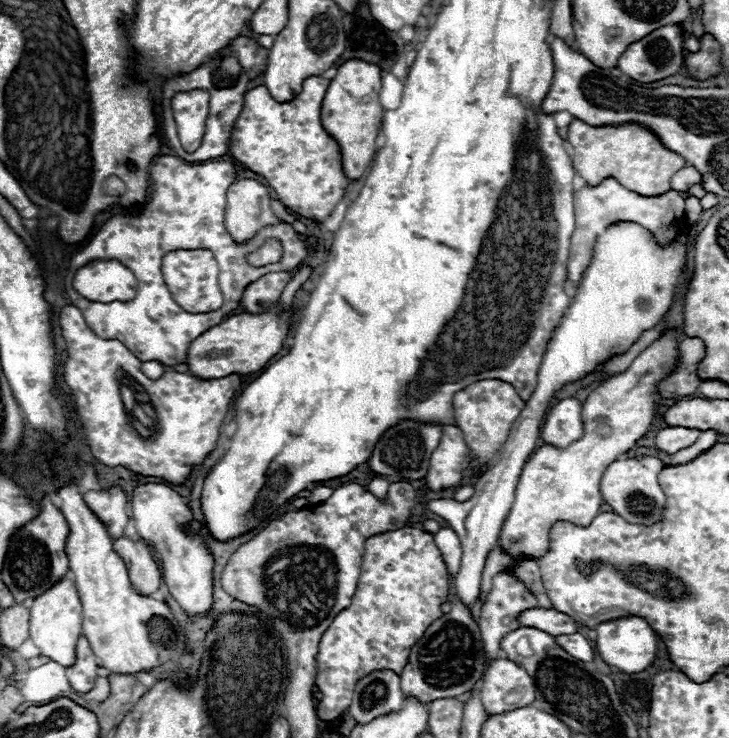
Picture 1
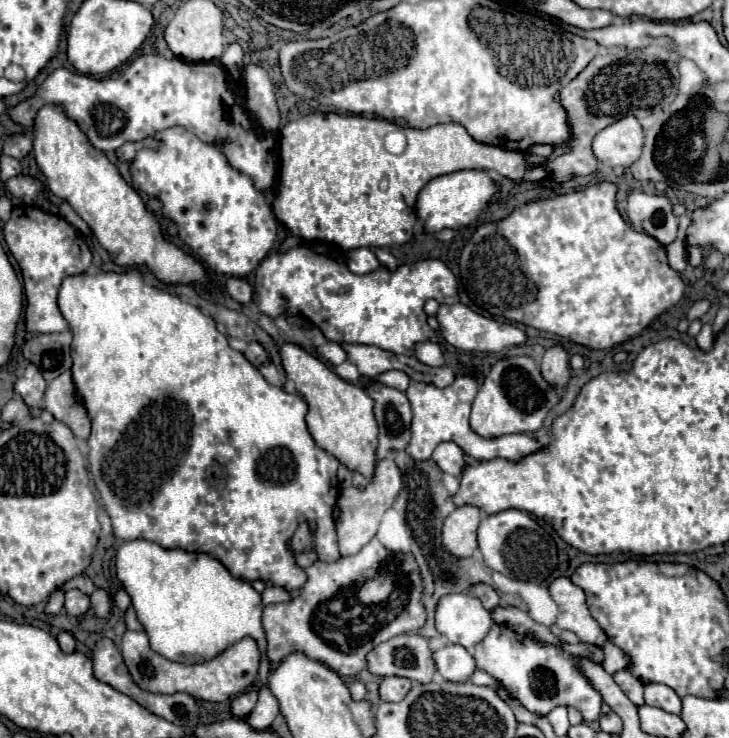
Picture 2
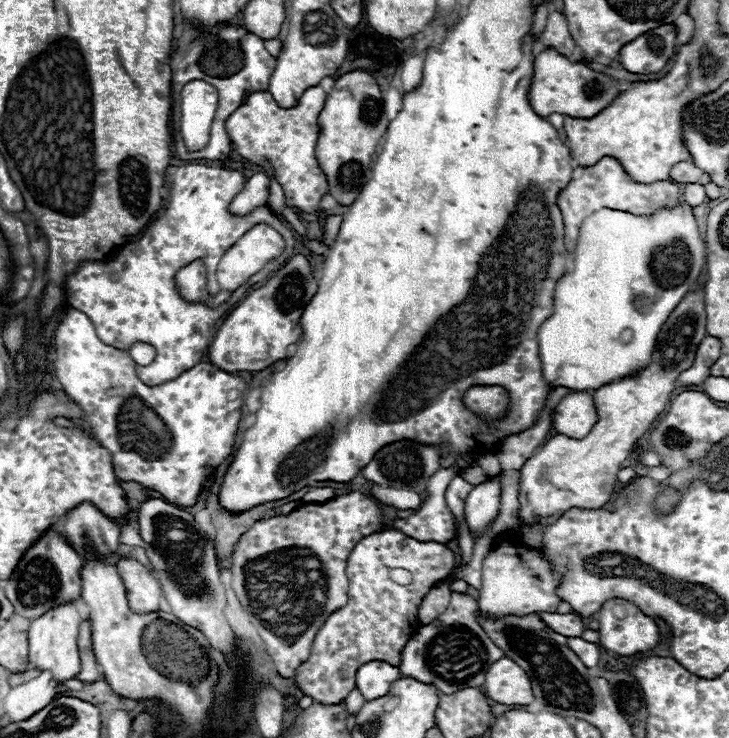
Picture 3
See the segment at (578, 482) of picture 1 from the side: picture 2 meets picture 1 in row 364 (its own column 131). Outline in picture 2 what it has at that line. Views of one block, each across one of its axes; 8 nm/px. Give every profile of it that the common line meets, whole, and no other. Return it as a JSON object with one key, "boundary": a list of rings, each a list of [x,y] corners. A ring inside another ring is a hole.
{"boundary":[[[126,630],[122,636],[120,650],[122,650],[124,662],[132,674],[132,680],[140,688],[144,688],[148,692],[160,692],[160,694],[186,692],[198,700],[210,700],[210,702],[226,702],[228,698],[250,688],[256,680],[256,672],[258,672],[258,664],[260,664],[258,644],[250,636],[228,646],[224,652],[214,656],[214,660],[192,664],[192,666],[186,666],[180,662],[170,662],[168,658],[154,652],[148,644],[148,636],[144,630],[142,632]]]}

